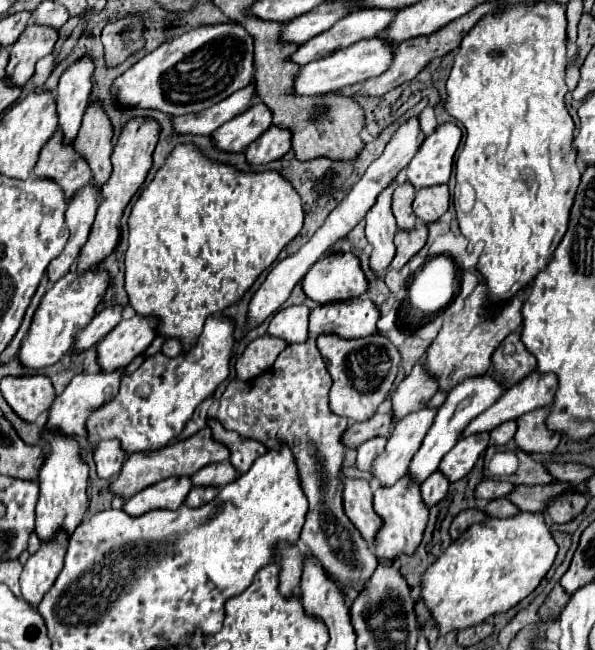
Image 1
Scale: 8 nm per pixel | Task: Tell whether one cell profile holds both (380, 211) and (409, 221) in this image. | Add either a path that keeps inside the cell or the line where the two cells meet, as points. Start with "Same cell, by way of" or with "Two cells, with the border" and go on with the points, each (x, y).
Two cells, with the border (399, 230), (394, 214), (392, 213), (391, 204), (394, 191), (398, 188), (400, 181)

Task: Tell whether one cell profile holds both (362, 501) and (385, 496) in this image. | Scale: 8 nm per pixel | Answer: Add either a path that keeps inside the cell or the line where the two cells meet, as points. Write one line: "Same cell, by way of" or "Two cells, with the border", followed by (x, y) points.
Two cells, with the border (373, 490), (374, 511), (383, 520), (383, 525), (380, 527), (378, 535), (376, 535), (374, 551)

